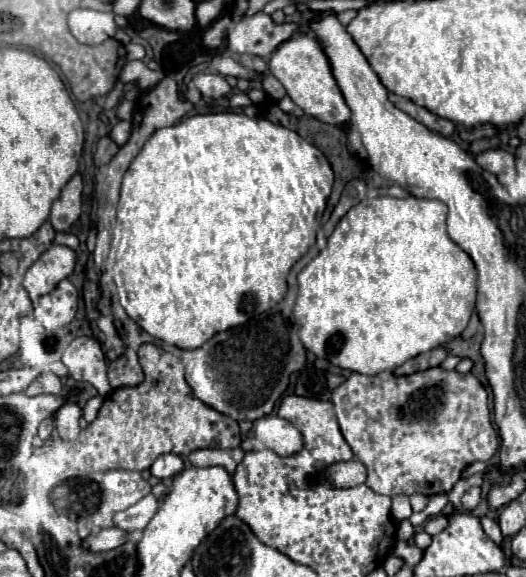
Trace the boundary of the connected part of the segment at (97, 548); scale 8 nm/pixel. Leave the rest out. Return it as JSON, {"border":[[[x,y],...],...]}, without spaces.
{"border":[[[106,528],[106,530],[100,530],[98,534],[94,536],[88,536],[82,540],[82,546],[90,552],[108,552],[116,546],[120,546],[122,542],[126,540],[126,534],[118,528]]]}

